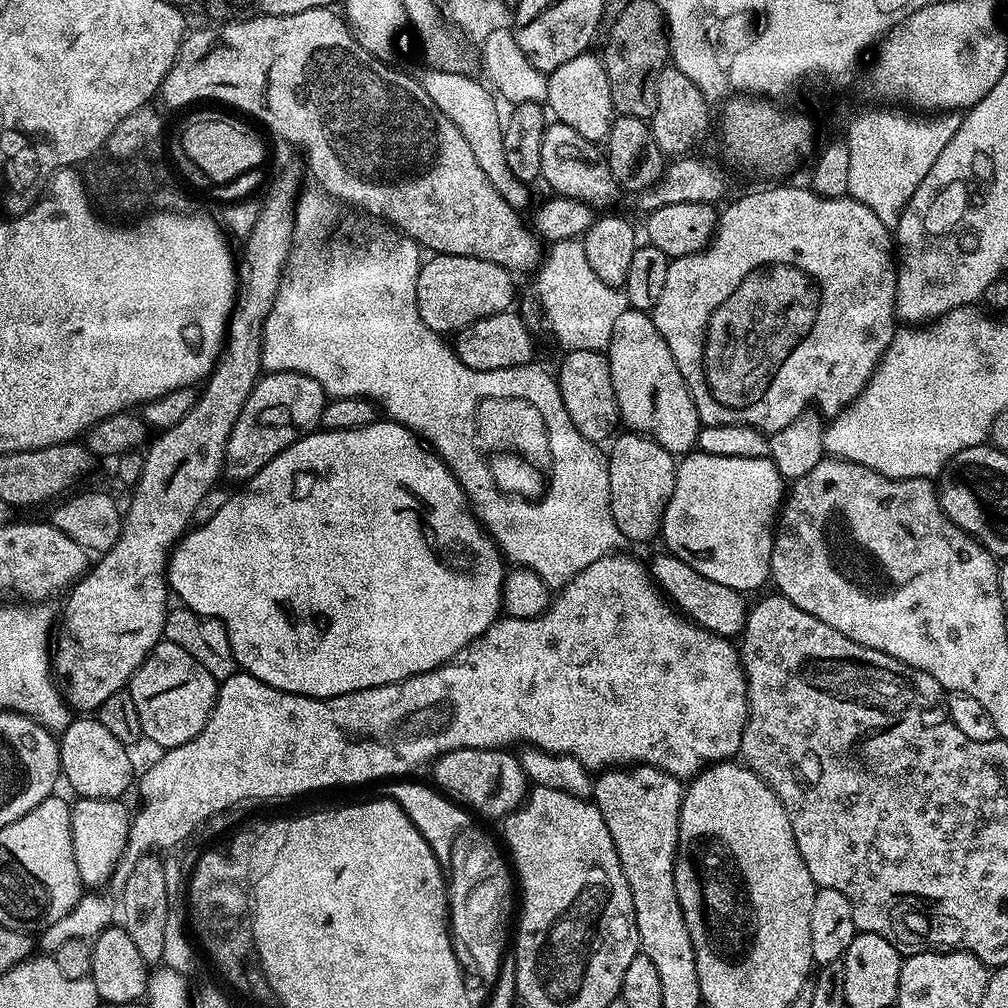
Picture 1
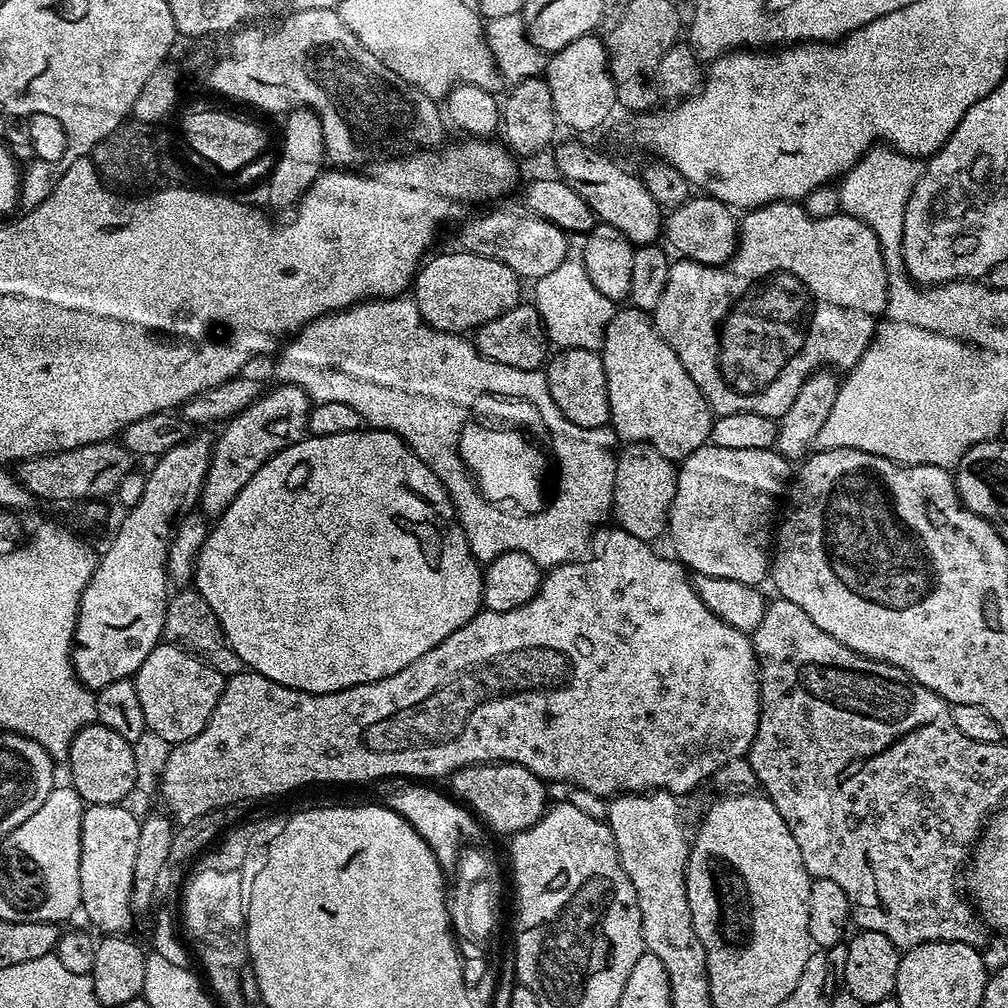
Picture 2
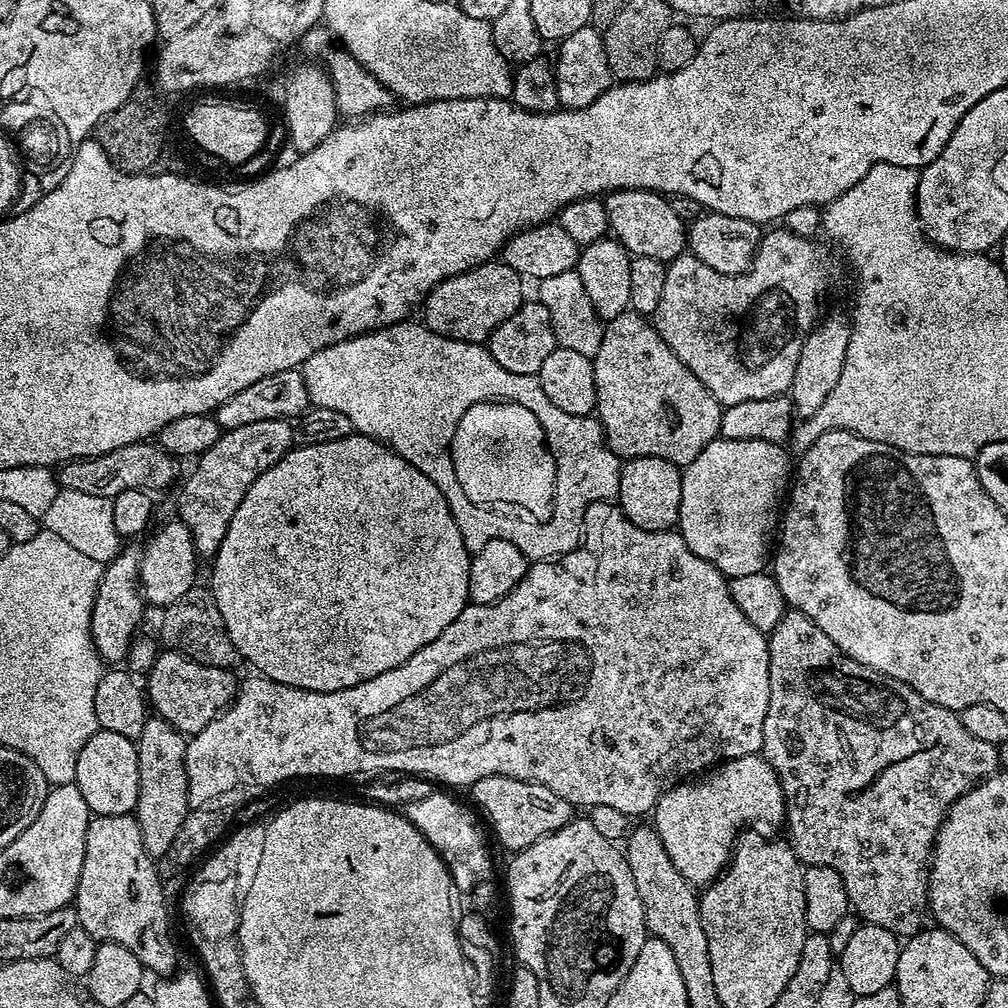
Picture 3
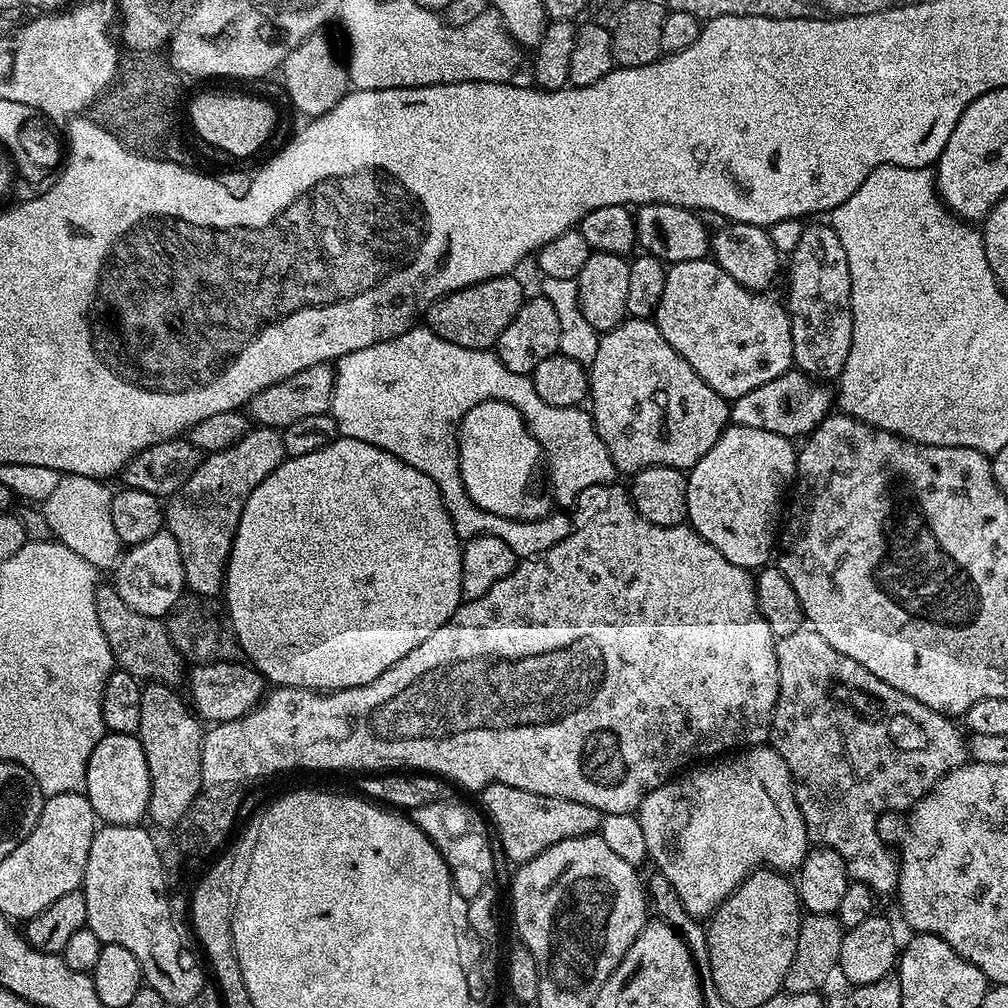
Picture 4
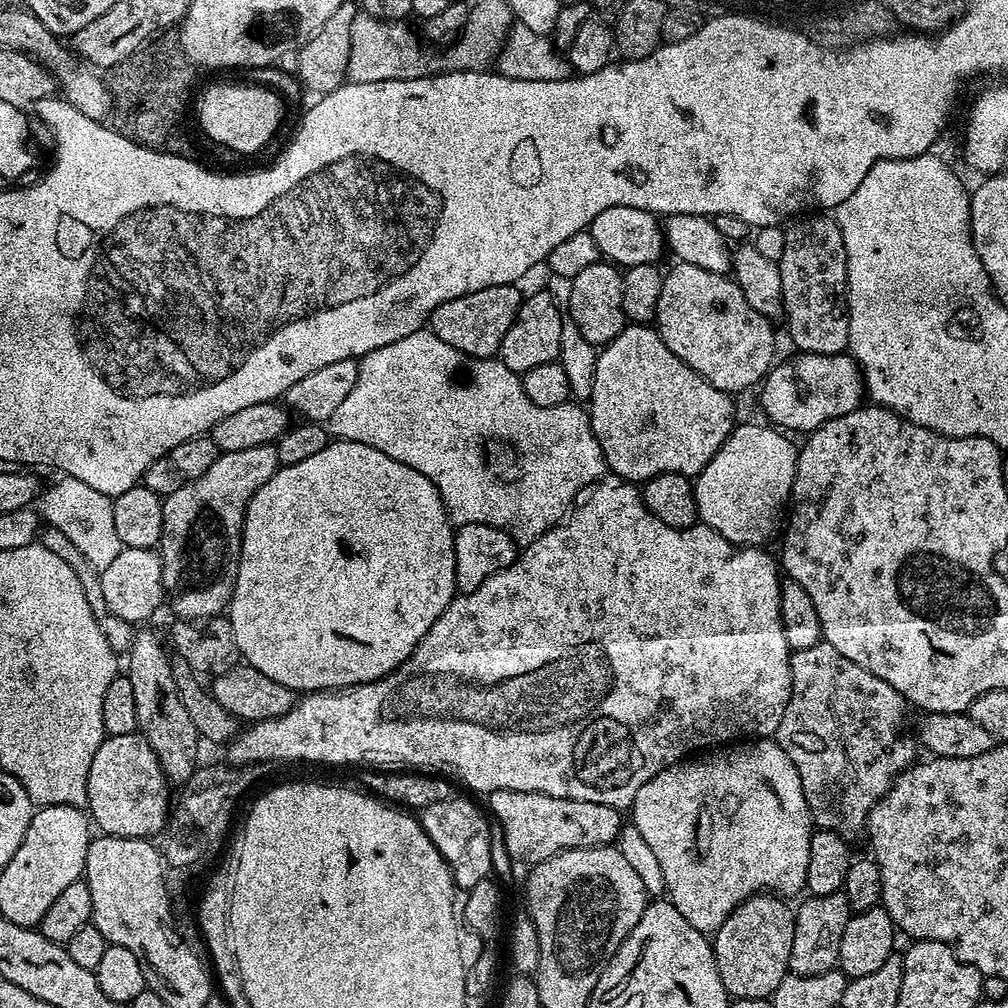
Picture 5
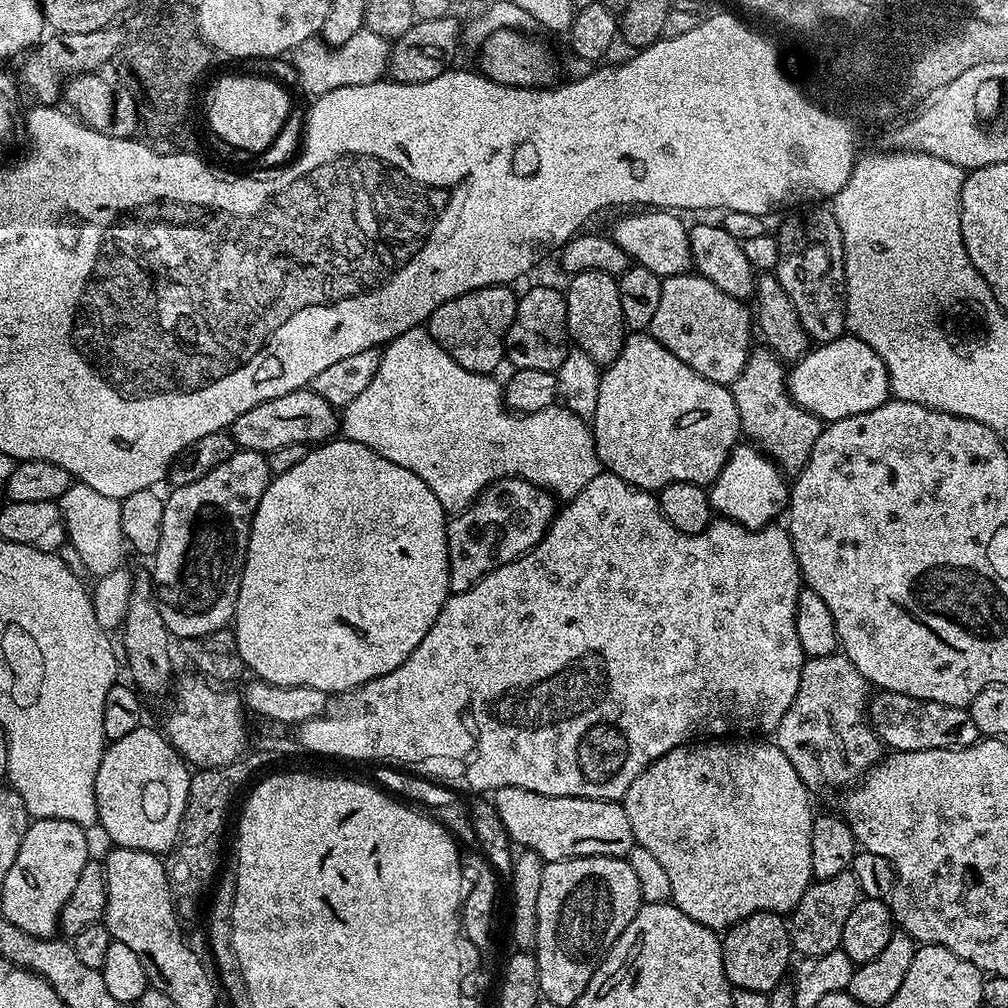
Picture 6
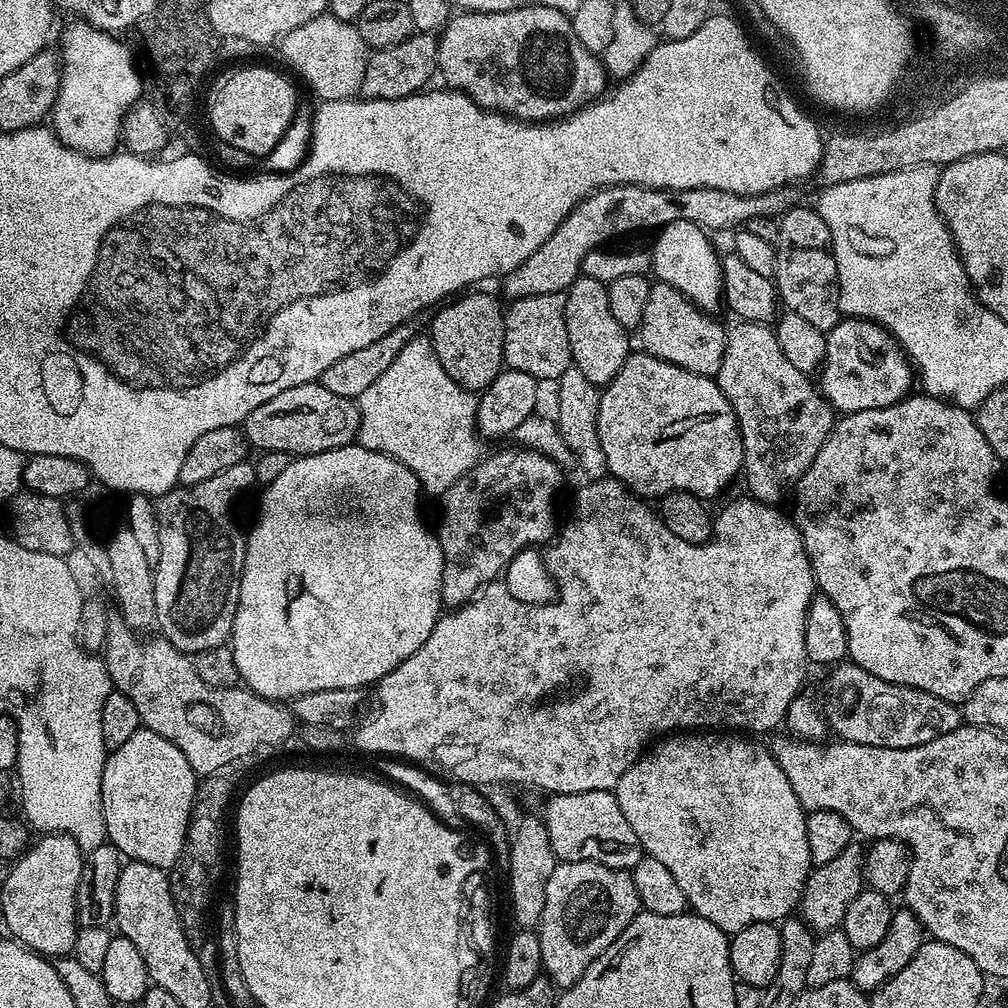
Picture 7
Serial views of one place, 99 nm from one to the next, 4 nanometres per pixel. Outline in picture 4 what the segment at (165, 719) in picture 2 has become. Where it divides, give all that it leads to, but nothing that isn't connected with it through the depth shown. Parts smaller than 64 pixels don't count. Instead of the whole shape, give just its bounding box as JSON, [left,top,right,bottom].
[186,660,266,725]

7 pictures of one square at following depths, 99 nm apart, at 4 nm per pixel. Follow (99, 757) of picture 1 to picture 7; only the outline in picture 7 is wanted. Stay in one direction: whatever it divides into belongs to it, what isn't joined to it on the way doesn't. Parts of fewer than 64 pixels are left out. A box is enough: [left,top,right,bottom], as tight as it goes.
[102,727,198,870]

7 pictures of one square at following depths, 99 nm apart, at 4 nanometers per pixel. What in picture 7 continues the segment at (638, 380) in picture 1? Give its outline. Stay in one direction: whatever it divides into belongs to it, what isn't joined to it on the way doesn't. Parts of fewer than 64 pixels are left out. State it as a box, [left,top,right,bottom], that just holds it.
[598,350,744,498]

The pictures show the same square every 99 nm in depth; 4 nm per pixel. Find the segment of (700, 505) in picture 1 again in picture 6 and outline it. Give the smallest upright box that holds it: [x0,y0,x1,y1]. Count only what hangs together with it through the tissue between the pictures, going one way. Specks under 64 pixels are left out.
[710,442,790,528]

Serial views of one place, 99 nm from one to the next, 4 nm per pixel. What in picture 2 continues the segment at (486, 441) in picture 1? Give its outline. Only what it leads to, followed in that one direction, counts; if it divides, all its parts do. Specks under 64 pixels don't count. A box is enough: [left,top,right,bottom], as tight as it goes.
[456,392,564,520]

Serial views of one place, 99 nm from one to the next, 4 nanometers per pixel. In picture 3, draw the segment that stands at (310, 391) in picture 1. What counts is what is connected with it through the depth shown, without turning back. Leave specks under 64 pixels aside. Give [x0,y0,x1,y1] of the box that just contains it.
[177,418,293,558]

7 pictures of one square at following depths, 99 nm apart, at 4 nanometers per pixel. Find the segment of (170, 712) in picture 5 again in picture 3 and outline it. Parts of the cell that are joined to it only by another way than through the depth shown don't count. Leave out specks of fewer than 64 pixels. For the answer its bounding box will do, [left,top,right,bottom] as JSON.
[134,715,190,858]

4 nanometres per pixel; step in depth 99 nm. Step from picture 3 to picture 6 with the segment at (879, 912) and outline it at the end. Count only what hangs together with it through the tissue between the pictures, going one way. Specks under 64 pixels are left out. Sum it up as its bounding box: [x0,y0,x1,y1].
[774,654,882,790]

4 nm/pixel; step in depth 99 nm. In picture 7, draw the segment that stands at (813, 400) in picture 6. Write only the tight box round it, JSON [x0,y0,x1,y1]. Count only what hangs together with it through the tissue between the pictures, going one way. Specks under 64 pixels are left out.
[818,318,914,413]

